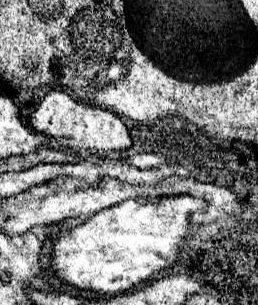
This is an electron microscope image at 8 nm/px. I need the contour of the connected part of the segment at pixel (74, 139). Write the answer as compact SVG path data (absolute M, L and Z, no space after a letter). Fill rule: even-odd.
M53 89L49 91L37 111L29 117L29 125L35 133L49 135L61 147L73 151L91 151L91 153L105 153L105 151L123 151L131 147L131 135L125 123L109 109L83 105L69 97L69 93Z

